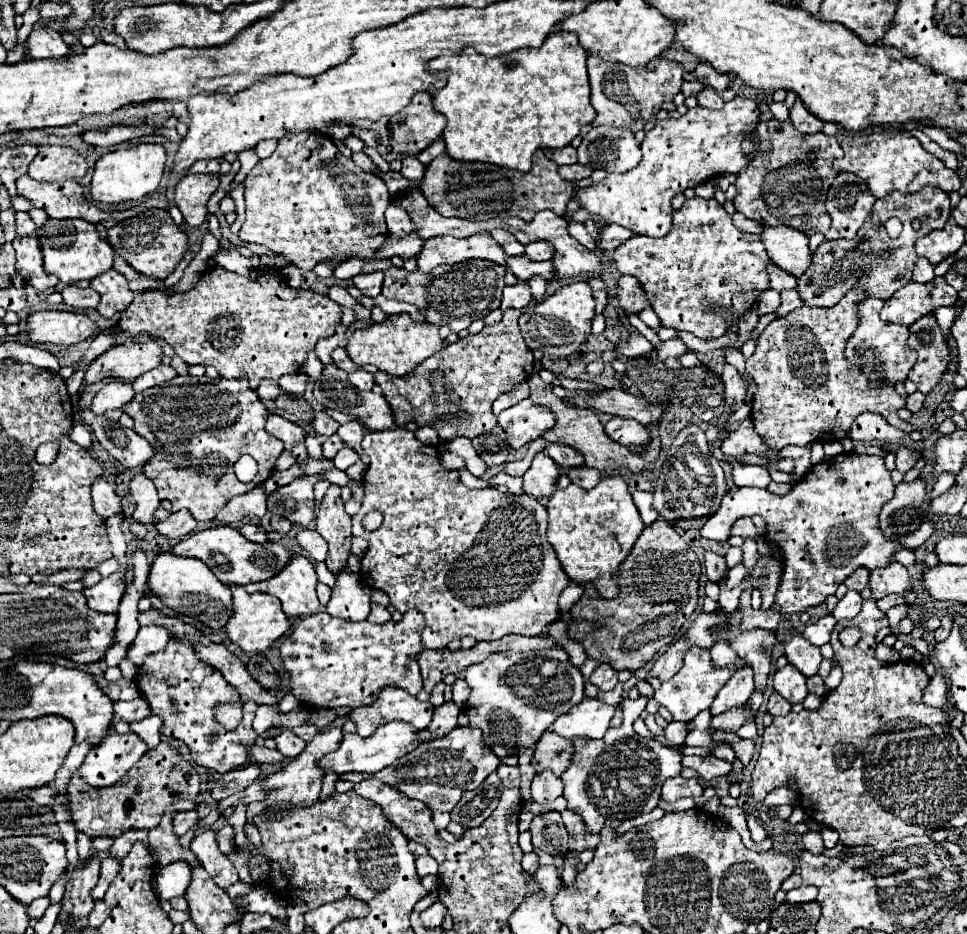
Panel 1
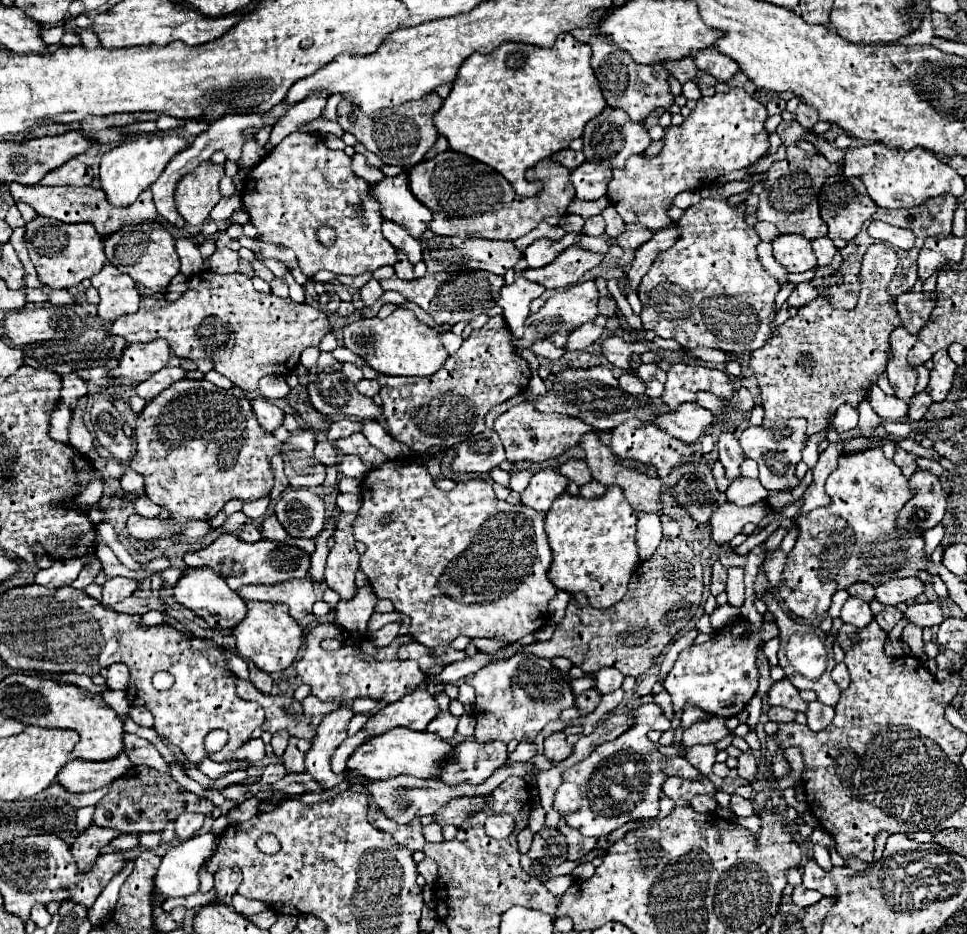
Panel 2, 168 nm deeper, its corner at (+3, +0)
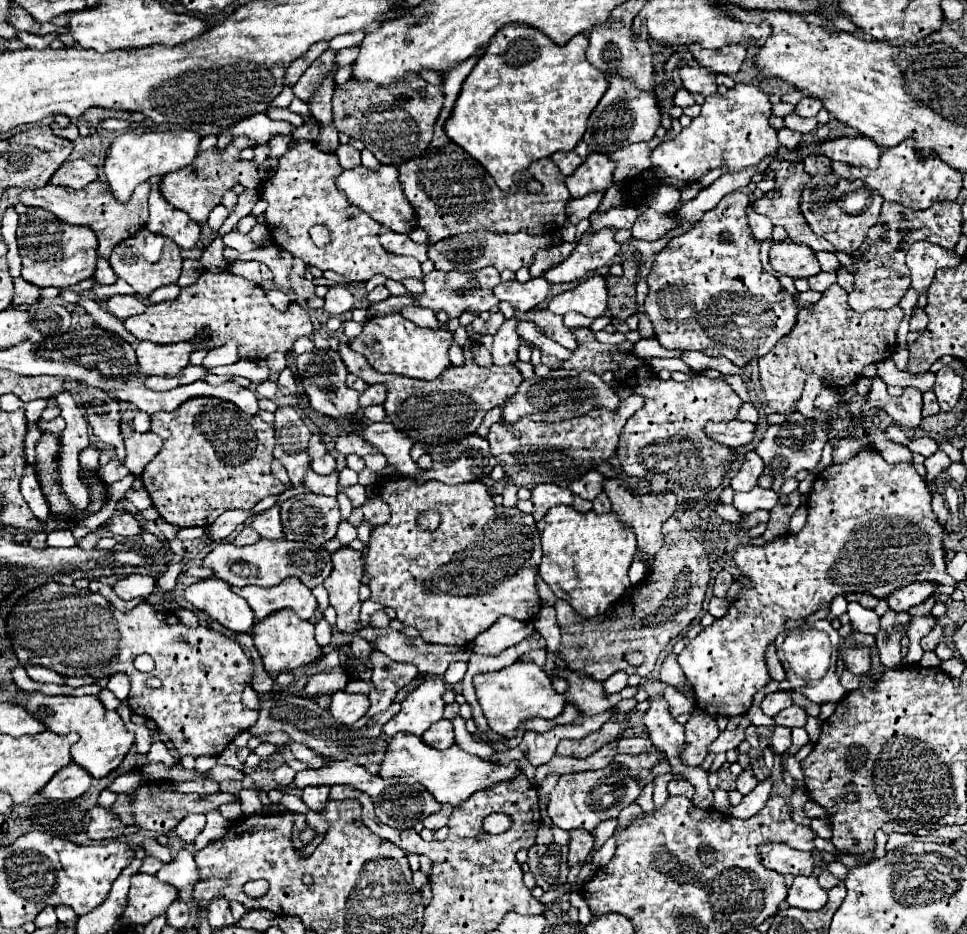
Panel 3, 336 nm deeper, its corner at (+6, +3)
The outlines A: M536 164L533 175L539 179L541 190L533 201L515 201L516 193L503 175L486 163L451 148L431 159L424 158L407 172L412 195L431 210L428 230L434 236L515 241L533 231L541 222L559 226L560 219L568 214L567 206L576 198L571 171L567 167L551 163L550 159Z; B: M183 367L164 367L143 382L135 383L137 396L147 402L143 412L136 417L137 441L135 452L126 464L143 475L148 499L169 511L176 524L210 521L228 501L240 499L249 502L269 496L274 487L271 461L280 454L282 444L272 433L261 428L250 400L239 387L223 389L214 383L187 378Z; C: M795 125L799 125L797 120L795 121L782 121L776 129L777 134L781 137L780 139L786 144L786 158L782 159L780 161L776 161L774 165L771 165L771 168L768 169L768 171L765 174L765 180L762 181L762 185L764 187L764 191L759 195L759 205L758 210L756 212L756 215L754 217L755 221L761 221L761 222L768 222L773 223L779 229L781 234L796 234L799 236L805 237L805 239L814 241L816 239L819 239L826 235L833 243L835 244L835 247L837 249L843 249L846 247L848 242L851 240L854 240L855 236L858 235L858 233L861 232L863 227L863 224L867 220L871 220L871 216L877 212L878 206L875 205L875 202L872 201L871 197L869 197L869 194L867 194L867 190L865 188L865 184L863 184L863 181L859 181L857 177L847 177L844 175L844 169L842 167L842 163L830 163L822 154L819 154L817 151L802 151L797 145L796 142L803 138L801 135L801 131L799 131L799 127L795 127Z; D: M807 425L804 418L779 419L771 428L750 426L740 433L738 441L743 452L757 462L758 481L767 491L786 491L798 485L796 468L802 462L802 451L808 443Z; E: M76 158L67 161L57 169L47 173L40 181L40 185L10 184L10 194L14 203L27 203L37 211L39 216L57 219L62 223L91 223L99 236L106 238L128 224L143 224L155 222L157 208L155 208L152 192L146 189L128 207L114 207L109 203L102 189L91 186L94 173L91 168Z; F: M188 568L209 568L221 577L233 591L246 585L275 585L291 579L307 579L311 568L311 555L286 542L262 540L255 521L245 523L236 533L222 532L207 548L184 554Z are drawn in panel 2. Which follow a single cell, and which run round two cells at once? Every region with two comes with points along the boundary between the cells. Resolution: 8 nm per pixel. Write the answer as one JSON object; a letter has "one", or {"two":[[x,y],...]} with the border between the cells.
{"A":"one","B":{"two":[[186,378],[177,380],[147,402]]},"C":{"two":[[843,174],[831,175],[822,184],[817,195],[818,214],[826,224],[827,235]]},"D":"one","E":{"two":[[40,185],[65,185],[90,186]]},"F":{"two":[[235,533],[241,540],[246,542],[261,540]]}}

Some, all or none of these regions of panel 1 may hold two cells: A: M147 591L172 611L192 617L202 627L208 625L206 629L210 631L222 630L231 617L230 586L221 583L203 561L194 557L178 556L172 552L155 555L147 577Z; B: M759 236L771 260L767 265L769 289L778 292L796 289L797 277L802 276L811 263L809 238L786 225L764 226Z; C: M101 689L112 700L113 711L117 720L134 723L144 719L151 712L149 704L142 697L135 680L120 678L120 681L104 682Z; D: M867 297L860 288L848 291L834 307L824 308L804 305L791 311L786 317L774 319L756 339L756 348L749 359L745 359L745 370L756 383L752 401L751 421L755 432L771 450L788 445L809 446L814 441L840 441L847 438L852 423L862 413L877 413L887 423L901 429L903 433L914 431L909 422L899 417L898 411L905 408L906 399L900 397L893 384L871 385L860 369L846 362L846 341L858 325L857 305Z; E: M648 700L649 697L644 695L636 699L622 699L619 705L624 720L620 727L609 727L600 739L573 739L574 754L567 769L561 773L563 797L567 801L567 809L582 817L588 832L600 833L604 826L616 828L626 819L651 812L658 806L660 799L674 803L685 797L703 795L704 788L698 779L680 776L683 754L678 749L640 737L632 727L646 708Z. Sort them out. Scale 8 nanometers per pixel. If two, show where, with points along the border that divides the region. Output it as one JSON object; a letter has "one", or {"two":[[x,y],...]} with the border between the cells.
{"A":"one","B":{"two":[[771,262],[784,270],[796,278]]},"C":{"two":[[141,697],[127,699],[113,702]]},"D":"one","E":{"two":[[679,775],[669,777],[661,785],[661,798]]}}

